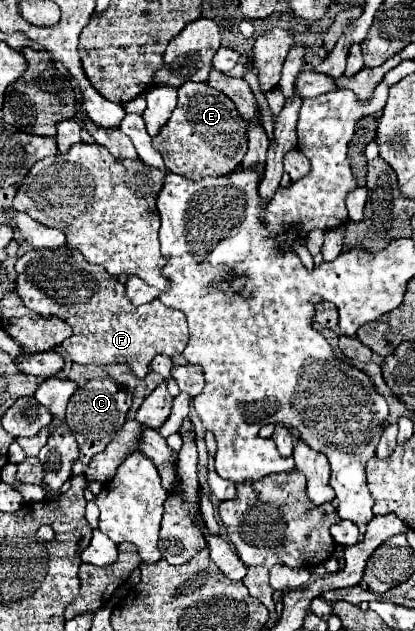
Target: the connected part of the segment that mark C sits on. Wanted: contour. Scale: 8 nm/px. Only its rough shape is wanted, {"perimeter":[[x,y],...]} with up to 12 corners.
{"perimeter":[[113,378],[91,380],[67,404],[85,474],[129,412],[129,390]]}

